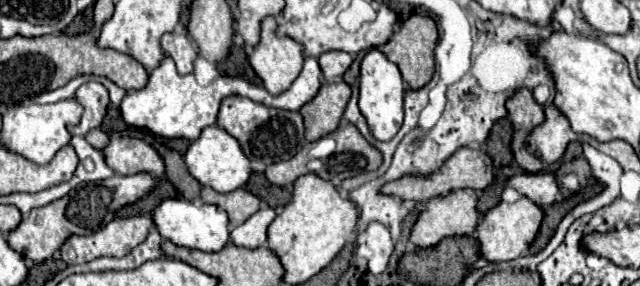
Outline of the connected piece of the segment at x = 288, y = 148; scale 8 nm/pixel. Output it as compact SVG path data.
M246 97L224 99L224 103L220 105L220 113L218 113L218 125L240 141L240 147L244 149L250 161L262 161L266 165L292 159L306 143L304 119L298 111L272 109L272 107L254 103Z

